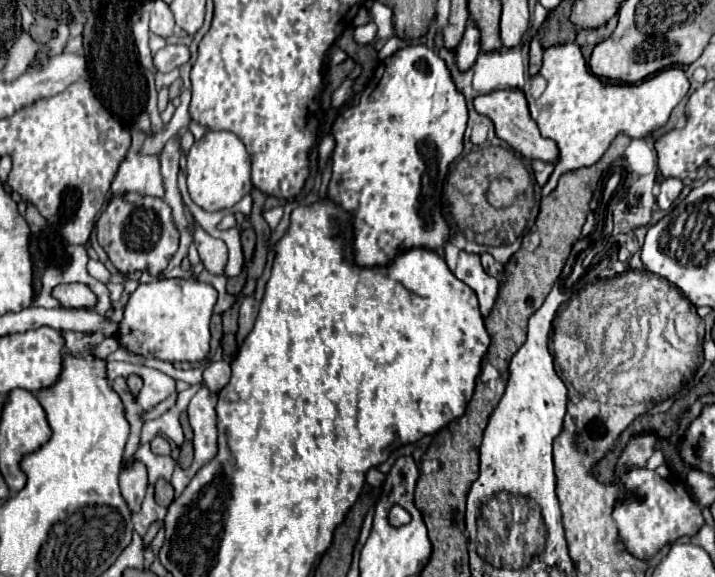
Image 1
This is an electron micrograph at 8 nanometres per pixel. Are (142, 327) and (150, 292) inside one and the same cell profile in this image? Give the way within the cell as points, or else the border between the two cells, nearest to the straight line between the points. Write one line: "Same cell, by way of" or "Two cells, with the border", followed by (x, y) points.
Same cell, by way of (143, 327)

